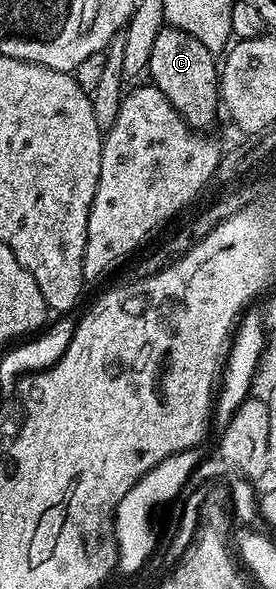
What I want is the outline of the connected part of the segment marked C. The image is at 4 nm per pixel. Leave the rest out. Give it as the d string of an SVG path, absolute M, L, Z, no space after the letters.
M164 27L152 42L149 80L168 99L168 103L176 107L176 111L185 119L186 124L199 131L209 130L209 125L217 119L218 113L220 117L220 85L218 82L220 65L217 60L214 62L214 57L212 50L204 47L200 39L196 39L192 33L185 33L179 29Z

